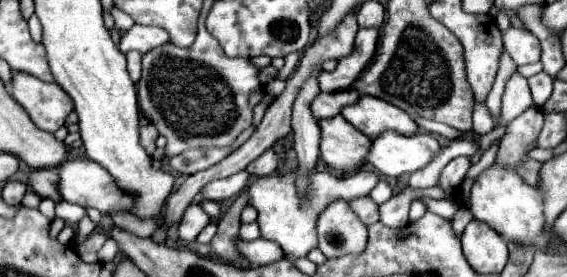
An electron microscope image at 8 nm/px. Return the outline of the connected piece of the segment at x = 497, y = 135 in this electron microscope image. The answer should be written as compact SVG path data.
M515 72L515 76L511 76L511 80L507 80L507 88L503 94L503 108L501 108L501 124L499 128L494 128L487 135L480 138L479 147L485 151L492 142L500 139L505 134L505 128L509 120L513 120L515 116L519 116L523 110L527 110L529 106L533 106L531 100L531 90L529 84L523 76L519 76Z

